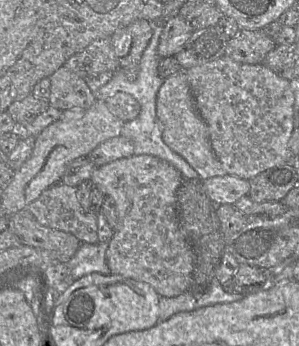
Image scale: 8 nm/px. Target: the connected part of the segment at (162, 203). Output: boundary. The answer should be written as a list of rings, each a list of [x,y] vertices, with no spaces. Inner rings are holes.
[[[141,154],[99,166],[89,180],[116,203],[118,223],[106,251],[111,274],[148,283],[163,297],[188,291],[195,254],[177,216],[176,194],[184,180],[181,172],[166,160]]]

